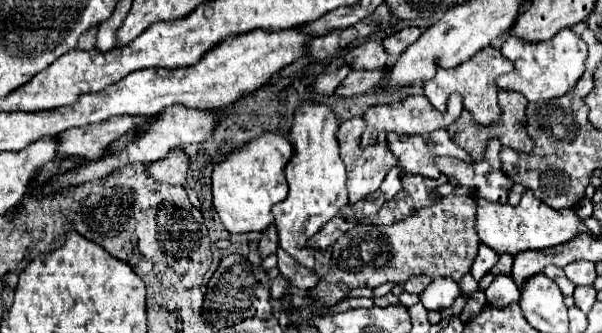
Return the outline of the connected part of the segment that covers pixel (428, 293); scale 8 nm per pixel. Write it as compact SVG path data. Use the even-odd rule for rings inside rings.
M438 278L432 280L432 284L420 294L420 302L426 306L426 310L444 310L452 306L458 294L460 294L458 282L450 278Z

